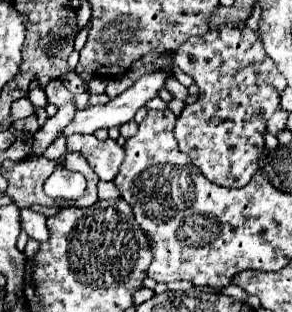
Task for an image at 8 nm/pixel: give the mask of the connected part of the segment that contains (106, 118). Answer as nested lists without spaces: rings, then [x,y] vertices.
[[[152,71],[144,77],[140,77],[128,91],[122,95],[110,99],[106,105],[76,109],[70,125],[60,133],[64,137],[68,135],[90,135],[100,127],[118,127],[122,123],[128,123],[134,119],[136,111],[146,105],[146,101],[154,99],[156,93],[164,87],[168,73],[164,71]]]

